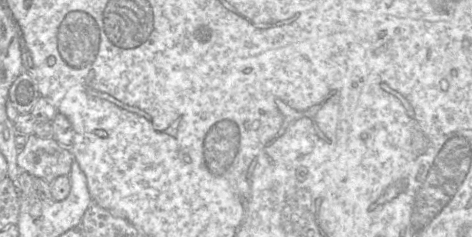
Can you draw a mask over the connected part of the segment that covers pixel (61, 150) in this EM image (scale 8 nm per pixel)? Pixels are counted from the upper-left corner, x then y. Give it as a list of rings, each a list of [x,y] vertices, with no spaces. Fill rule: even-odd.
[[[35,134],[28,136],[27,144],[17,155],[21,170],[49,184],[59,176],[68,176],[73,161],[70,149],[61,146],[54,138],[39,138]]]

